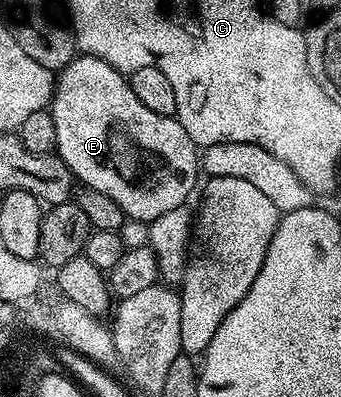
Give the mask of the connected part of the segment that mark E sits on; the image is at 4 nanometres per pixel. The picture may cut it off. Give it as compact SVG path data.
M76 56L60 70L58 77L49 109L57 131L55 151L80 186L109 195L121 207L124 218L133 221L150 223L165 211L188 204L187 196L194 191L195 180L201 177L201 153L179 120L149 111L133 95L130 80L99 57Z

